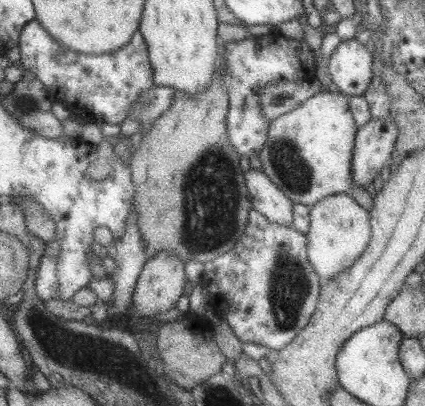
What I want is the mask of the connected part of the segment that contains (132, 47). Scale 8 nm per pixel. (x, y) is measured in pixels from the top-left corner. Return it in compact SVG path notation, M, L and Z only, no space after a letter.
M34 18L21 28L18 44L21 67L33 72L34 76L48 88L48 92L52 92L48 94L52 102L60 100L59 102L65 104L70 113L77 115L84 123L119 125L128 116L130 105L137 101L139 92L154 85L147 46L138 29L118 50L82 54L62 46Z

